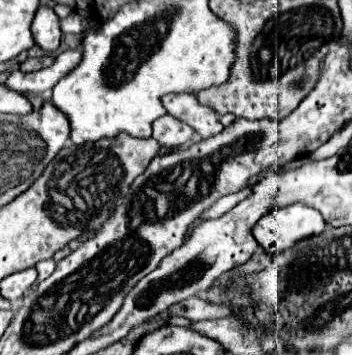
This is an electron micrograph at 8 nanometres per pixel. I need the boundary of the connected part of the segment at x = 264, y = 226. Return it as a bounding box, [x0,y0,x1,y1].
[252,203,326,255]

